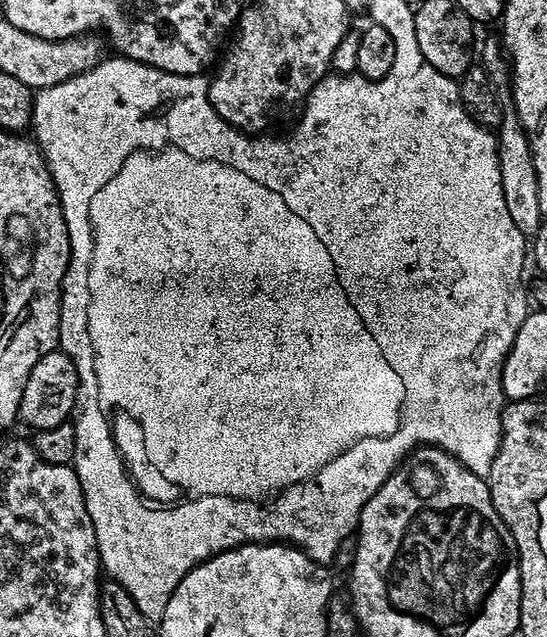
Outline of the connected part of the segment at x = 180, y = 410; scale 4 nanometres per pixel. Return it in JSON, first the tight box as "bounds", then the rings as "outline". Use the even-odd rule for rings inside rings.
{"bounds":[31,19,530,621],"outline":[[[404,19],[404,49],[397,51],[398,45],[394,45],[394,49],[396,50],[394,65],[390,65],[390,73],[386,73],[386,77],[381,79],[364,79],[355,73],[351,75],[335,73],[325,75],[320,84],[304,100],[302,104],[304,116],[301,117],[300,124],[289,135],[284,135],[281,139],[271,139],[271,134],[268,133],[253,137],[251,134],[238,130],[237,127],[230,126],[226,121],[222,121],[222,117],[218,117],[218,113],[208,96],[209,80],[204,75],[175,75],[174,73],[166,73],[157,67],[151,67],[145,63],[123,57],[105,58],[104,62],[94,69],[90,69],[78,77],[70,77],[70,81],[41,87],[35,92],[32,101],[31,125],[31,130],[36,131],[36,135],[34,134],[35,142],[43,153],[44,160],[48,162],[48,171],[52,175],[56,191],[60,194],[60,203],[68,203],[68,216],[65,219],[72,219],[72,223],[76,223],[76,227],[88,227],[88,243],[92,243],[92,247],[88,247],[88,268],[84,270],[86,295],[80,295],[80,283],[64,283],[64,292],[60,298],[60,320],[58,321],[58,337],[60,338],[61,348],[68,354],[72,354],[75,350],[76,303],[86,303],[84,335],[88,335],[88,346],[93,346],[94,373],[98,380],[98,393],[101,403],[114,401],[124,404],[124,407],[131,408],[131,411],[139,415],[140,419],[144,421],[150,445],[162,445],[164,441],[174,443],[176,439],[184,439],[184,471],[232,475],[230,477],[232,487],[196,487],[196,491],[204,491],[204,495],[182,495],[184,487],[170,487],[164,481],[164,478],[160,477],[160,473],[150,465],[150,461],[146,459],[144,447],[142,447],[142,433],[136,433],[121,426],[116,430],[116,437],[119,439],[120,447],[124,450],[124,455],[127,455],[132,473],[136,479],[139,479],[141,490],[140,492],[135,491],[124,480],[124,473],[120,470],[119,459],[116,459],[113,452],[112,440],[108,438],[108,430],[103,424],[103,417],[74,415],[71,420],[74,429],[74,457],[70,465],[76,470],[76,476],[82,485],[82,497],[86,501],[86,513],[90,513],[90,521],[94,525],[96,548],[100,554],[103,574],[109,580],[117,582],[123,589],[126,589],[130,597],[134,599],[134,604],[137,605],[139,612],[146,619],[151,621],[160,620],[166,609],[166,601],[170,601],[174,589],[178,589],[178,585],[182,581],[182,577],[186,577],[186,573],[190,573],[198,564],[204,563],[207,559],[213,559],[214,556],[220,555],[223,551],[229,551],[247,543],[287,543],[306,552],[318,565],[328,565],[328,562],[339,553],[340,546],[348,538],[348,542],[353,538],[360,522],[362,509],[370,501],[370,497],[374,497],[374,493],[378,493],[381,485],[404,462],[406,458],[404,447],[406,444],[411,444],[410,446],[415,444],[414,437],[421,425],[424,431],[420,435],[419,442],[421,444],[429,447],[440,447],[444,451],[449,451],[458,462],[466,465],[466,469],[470,469],[470,473],[475,475],[486,477],[492,472],[494,457],[500,448],[500,434],[502,433],[500,415],[506,406],[503,391],[503,365],[511,351],[511,346],[514,345],[515,335],[521,329],[522,323],[526,321],[530,312],[530,295],[526,287],[524,291],[524,283],[520,280],[520,274],[524,271],[524,259],[526,263],[526,238],[518,229],[518,226],[514,225],[513,218],[510,217],[509,210],[506,209],[502,191],[502,176],[499,172],[497,136],[489,128],[478,125],[472,120],[470,113],[466,113],[466,109],[460,103],[459,82],[455,78],[444,76],[423,57],[421,50],[418,49],[418,40],[415,37],[415,19]],[[184,147],[188,147],[188,151],[196,151],[196,155],[212,155],[212,159],[208,159],[208,163],[196,163],[196,159],[188,159],[188,155],[184,155]],[[88,183],[92,183],[94,197],[88,199],[88,215],[84,215],[84,191],[88,191]],[[320,231],[328,231],[328,239],[324,239],[324,235]],[[142,496],[148,499],[153,498],[156,501],[161,500],[164,503],[170,503],[173,500],[179,501],[179,506],[160,510],[156,507],[147,507],[140,500]]]}

